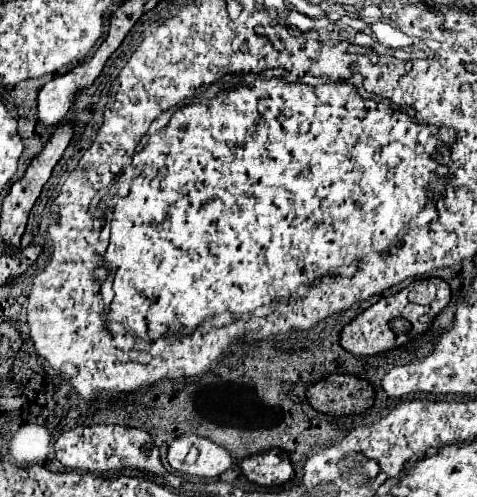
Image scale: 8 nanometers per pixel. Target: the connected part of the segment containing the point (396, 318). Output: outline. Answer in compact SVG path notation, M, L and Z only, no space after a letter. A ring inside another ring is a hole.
M428 278L434 286L436 286L436 298L428 304L428 306L420 306L420 304L412 304L408 300L408 294L410 290L414 288L414 284L410 284L408 288L400 290L398 294L394 296L386 296L386 298L380 298L374 306L366 308L360 316L356 316L350 324L344 326L342 334L340 334L340 344L344 350L348 350L350 354L354 356L378 356L378 354L384 354L384 352L390 352L394 348L400 348L404 346L406 342L422 336L424 332L428 332L430 324L434 322L434 318L450 304L450 286L448 282L444 282L442 278ZM408 324L414 324L408 332Z

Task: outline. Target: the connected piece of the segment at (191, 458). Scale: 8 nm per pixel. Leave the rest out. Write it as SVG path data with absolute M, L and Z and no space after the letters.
M184 434L170 444L168 462L178 472L200 478L216 478L232 466L232 456L208 438Z

